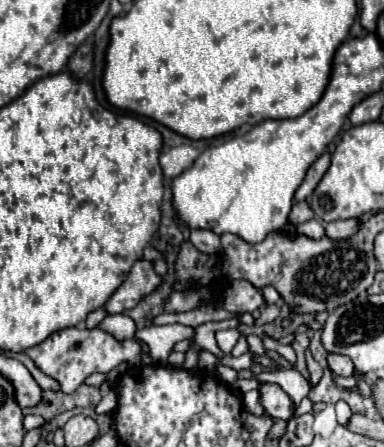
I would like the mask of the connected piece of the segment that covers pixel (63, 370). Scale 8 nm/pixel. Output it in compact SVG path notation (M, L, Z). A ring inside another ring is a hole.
M64 328L60 332L54 332L48 340L44 340L38 346L28 348L26 352L36 366L52 376L54 380L60 382L64 394L72 394L92 372L110 372L118 364L126 362L130 368L140 366L140 354L142 354L142 344L136 338L128 340L116 340L112 334L100 330L100 328Z

